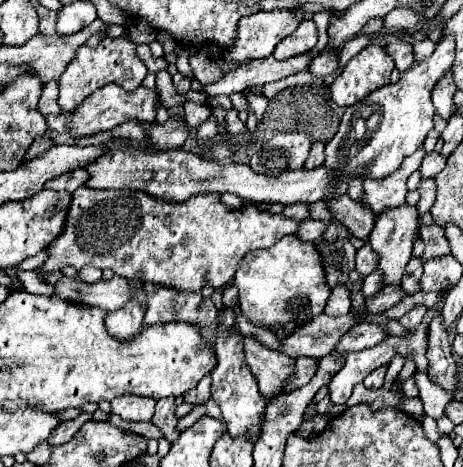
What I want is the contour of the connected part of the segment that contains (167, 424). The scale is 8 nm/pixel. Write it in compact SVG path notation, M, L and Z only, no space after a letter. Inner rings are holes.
M162 398L156 404L156 414L152 416L152 424L156 424L162 430L164 438L168 442L176 442L178 440L180 430L176 428L178 426L178 416L176 416L174 398Z

